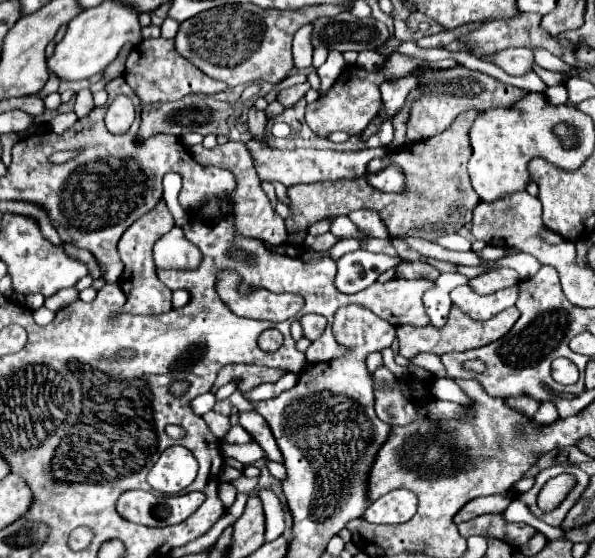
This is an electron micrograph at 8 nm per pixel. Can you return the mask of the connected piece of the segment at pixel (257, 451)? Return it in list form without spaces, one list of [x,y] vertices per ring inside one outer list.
[[[222,443],[222,453],[226,457],[238,459],[242,465],[252,465],[258,459],[264,457],[264,453],[262,453],[258,443],[246,443],[246,445],[228,445],[228,443]]]

